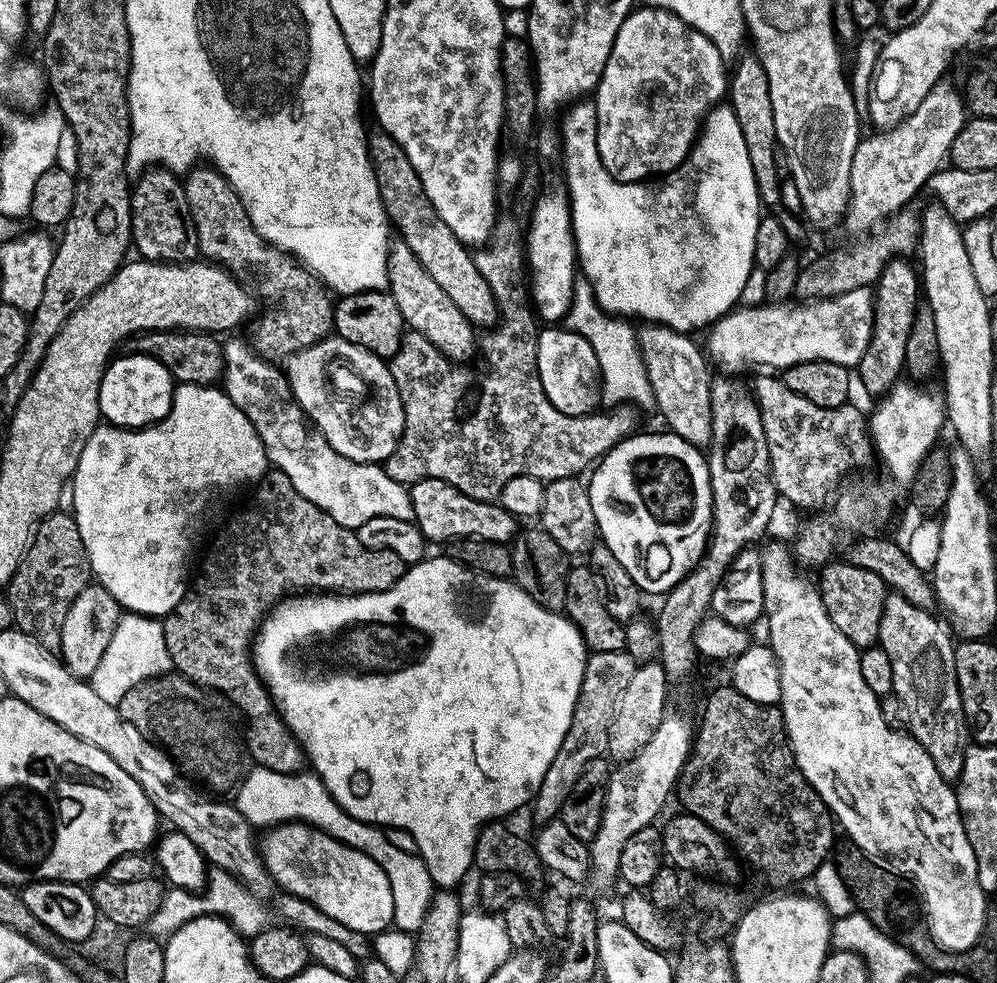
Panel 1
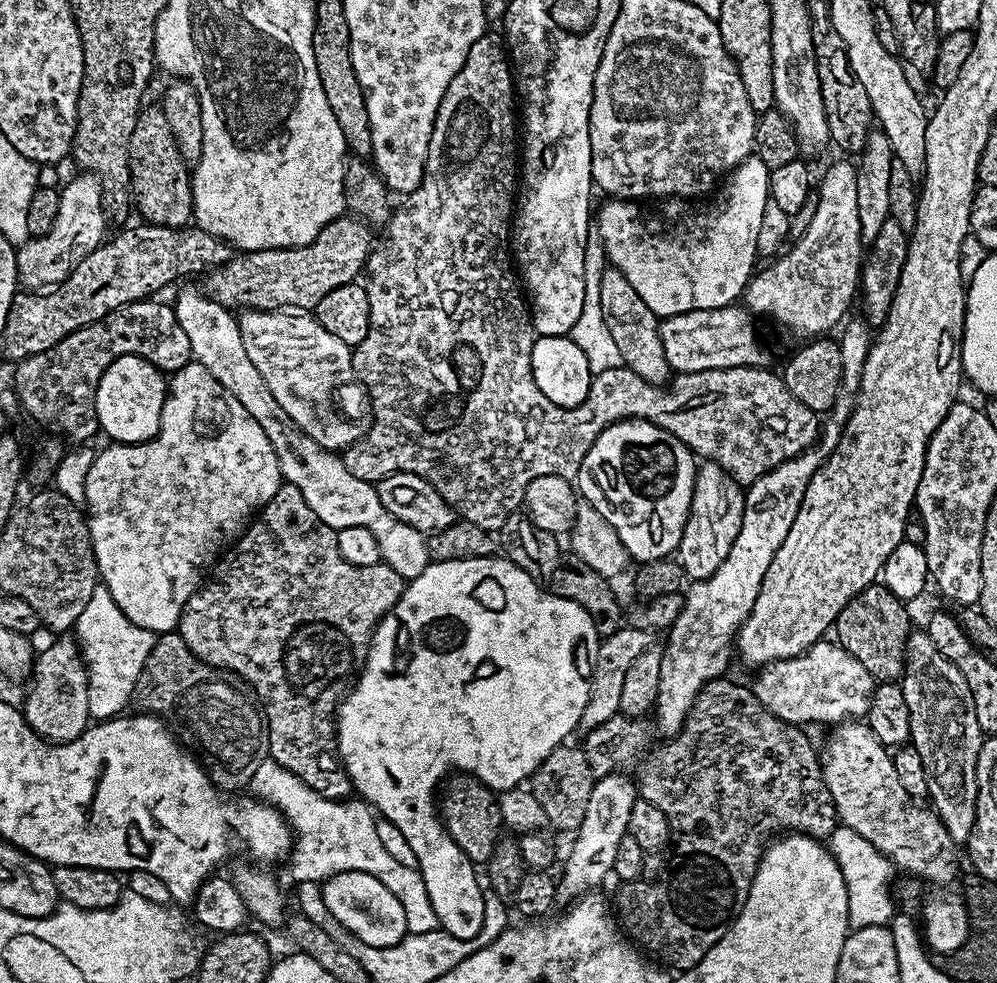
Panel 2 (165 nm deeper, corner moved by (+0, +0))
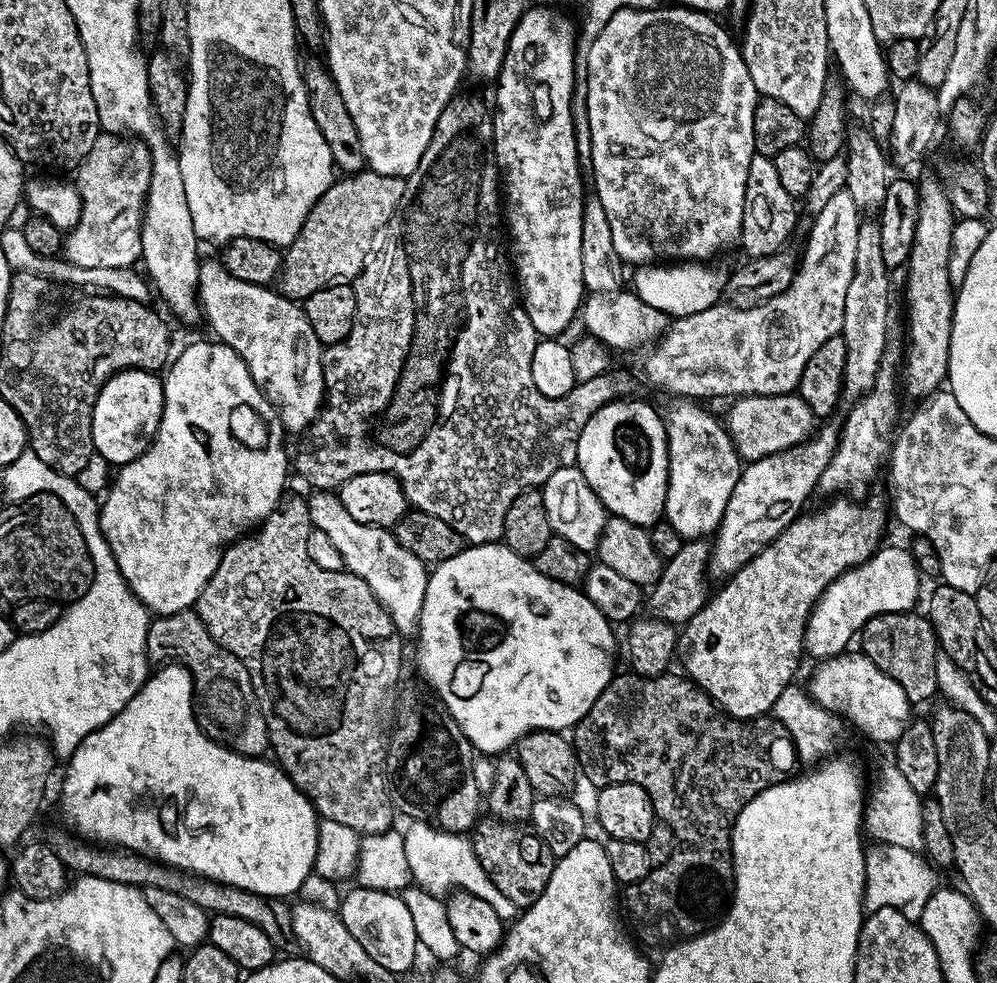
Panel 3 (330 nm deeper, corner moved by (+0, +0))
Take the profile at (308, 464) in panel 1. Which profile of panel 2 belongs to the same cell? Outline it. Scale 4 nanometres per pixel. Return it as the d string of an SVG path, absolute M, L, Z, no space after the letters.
M199 287L182 289L174 299L174 307L178 322L182 322L182 330L186 330L190 338L195 363L210 370L220 385L246 406L246 414L262 426L262 434L266 434L266 438L270 438L270 446L274 446L281 477L302 490L302 498L306 498L310 510L314 510L314 514L318 514L318 518L333 530L350 526L370 530L380 547L381 561L396 570L405 582L418 578L430 563L425 533L394 518L380 505L375 487L369 481L354 478L335 451L323 448L292 423L282 406L278 406L278 398L270 394L266 378L258 374L258 366L250 362L250 354L246 354L246 346L242 346L239 319L229 309L208 299Z

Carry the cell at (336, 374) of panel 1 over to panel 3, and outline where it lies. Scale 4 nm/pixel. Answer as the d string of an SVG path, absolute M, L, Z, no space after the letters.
M205 259L200 265L198 299L203 319L213 328L215 339L230 346L244 359L254 382L264 391L264 396L280 415L285 433L303 434L315 422L316 415L324 407L324 354L320 339L314 334L314 326L306 318L303 307L271 287L236 280L234 274L224 269L219 259Z

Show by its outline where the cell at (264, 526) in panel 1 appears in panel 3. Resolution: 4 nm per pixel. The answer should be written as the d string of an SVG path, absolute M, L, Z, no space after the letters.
M291 494L281 496L280 501L274 506L272 513L264 519L263 524L251 534L241 536L239 540L224 549L222 558L218 562L218 570L214 570L214 574L206 582L202 594L195 602L194 610L202 618L202 622L206 622L206 630L210 630L214 642L230 650L234 658L238 658L247 666L248 673L252 676L252 685L256 691L260 709L266 718L271 751L273 753L276 751L275 759L284 769L284 773L298 786L300 793L312 803L317 817L320 820L350 826L350 830L354 830L360 836L369 836L389 831L393 827L394 809L388 793L388 782L384 779L384 753L386 751L384 704L393 703L394 693L397 691L396 683L400 680L400 667L404 664L405 641L400 631L394 626L390 614L380 605L380 599L376 597L374 590L370 590L370 586L366 586L362 578L358 578L353 572L347 570L327 572L322 570L322 566L318 566L318 562L314 562L314 558L310 558L308 539L312 529L307 499L303 495L301 497L291 496Z

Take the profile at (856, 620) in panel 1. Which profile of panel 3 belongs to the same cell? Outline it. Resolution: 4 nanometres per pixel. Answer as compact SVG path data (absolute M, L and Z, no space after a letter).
M919 611L911 612L883 612L870 622L858 633L858 644L865 656L878 666L902 690L906 690L908 703L913 706L924 704L933 695L937 695L936 687L936 658L938 655L938 645L936 635L932 629L932 624L927 615Z

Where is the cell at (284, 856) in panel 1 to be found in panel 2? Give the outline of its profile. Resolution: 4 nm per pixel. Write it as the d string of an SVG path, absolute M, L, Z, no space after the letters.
M336 872L329 880L323 881L321 894L330 914L334 914L350 934L362 938L366 946L394 946L408 932L402 902L398 902L398 898L394 898L394 894L374 878L374 874Z

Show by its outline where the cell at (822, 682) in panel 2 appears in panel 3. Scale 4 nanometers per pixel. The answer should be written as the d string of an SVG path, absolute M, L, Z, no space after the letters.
M852 651L819 661L815 665L816 673L813 674L812 681L806 684L807 691L826 711L833 714L844 712L843 719L848 719L858 731L865 732L874 743L895 745L897 738L910 723L913 705L908 703L906 690L902 690L902 686L898 686L894 678L878 670L878 666L874 666L874 662L870 662L863 651Z

